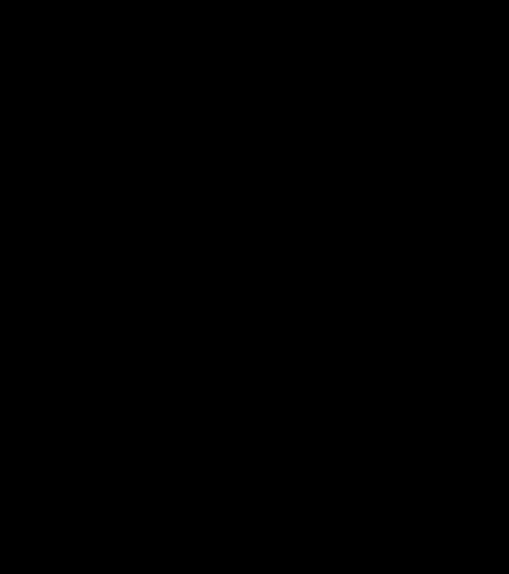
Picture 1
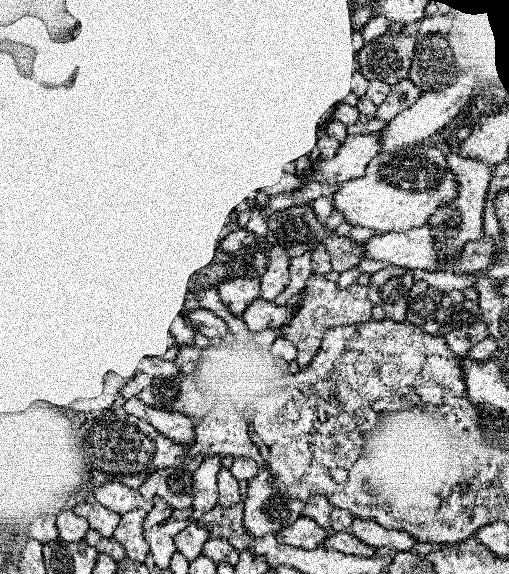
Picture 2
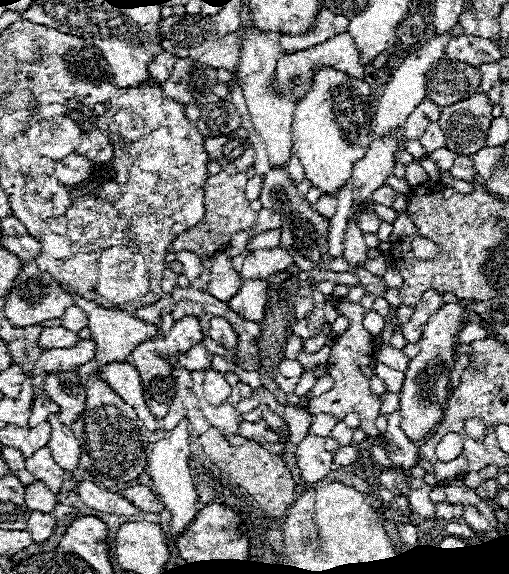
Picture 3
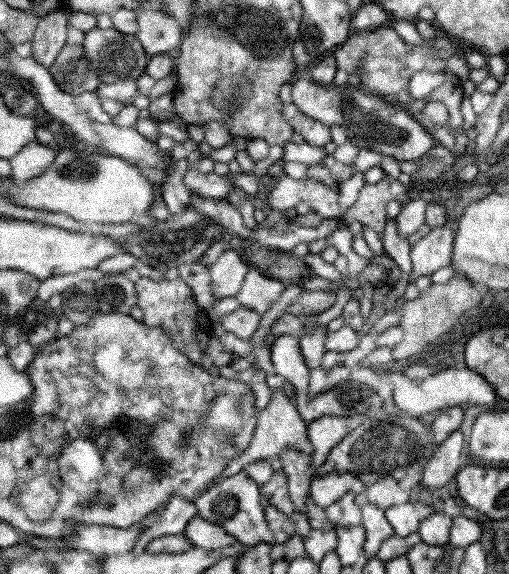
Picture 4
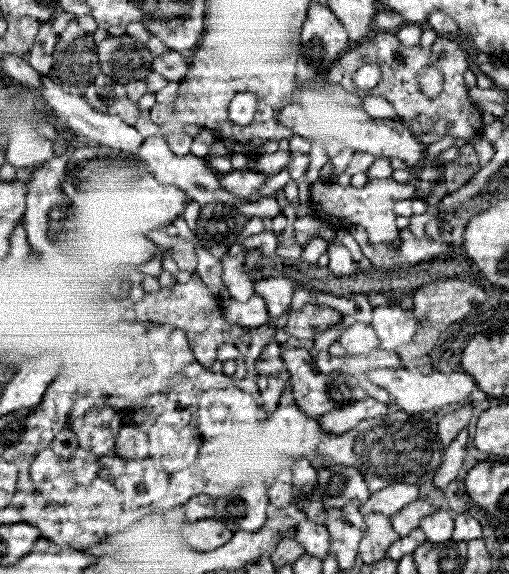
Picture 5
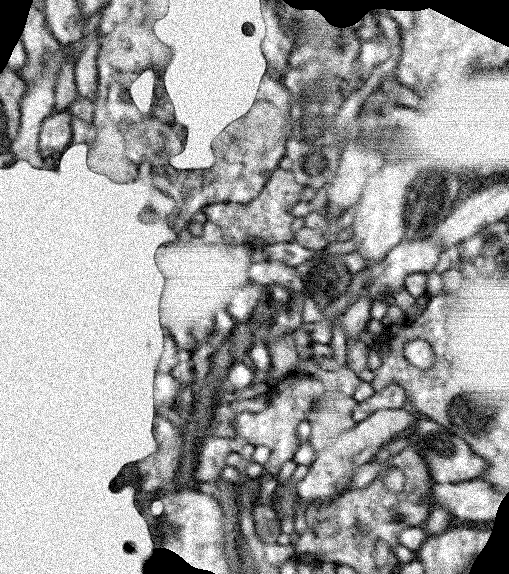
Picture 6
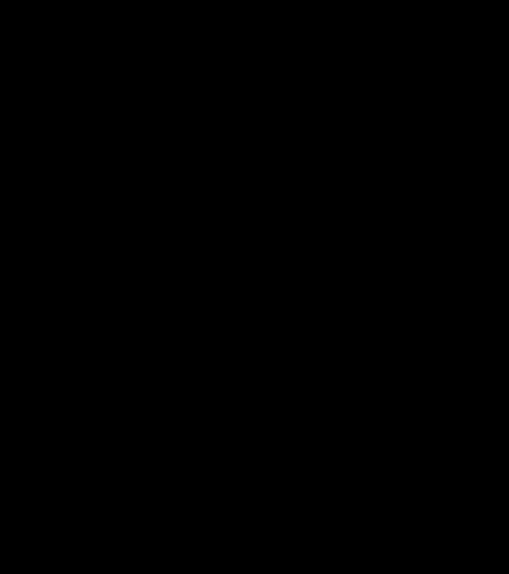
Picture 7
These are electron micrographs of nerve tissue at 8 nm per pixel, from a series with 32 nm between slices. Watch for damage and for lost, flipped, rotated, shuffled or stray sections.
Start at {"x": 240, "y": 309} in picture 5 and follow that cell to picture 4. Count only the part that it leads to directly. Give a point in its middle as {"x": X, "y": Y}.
{"x": 244, "y": 322}

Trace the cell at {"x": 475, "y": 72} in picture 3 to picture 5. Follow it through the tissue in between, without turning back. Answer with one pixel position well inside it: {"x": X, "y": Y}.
{"x": 75, "y": 64}

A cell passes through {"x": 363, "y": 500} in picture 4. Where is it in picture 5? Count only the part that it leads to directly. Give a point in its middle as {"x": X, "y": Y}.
{"x": 394, "y": 498}

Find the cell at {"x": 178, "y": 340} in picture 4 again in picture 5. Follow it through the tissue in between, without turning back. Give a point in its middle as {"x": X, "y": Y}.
{"x": 191, "y": 306}

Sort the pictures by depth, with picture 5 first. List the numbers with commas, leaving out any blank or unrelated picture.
5, 6, 2, 3, 4

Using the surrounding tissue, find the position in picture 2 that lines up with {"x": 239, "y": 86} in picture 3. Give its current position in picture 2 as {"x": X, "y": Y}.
{"x": 455, "y": 277}

